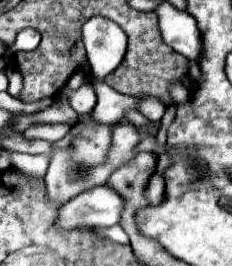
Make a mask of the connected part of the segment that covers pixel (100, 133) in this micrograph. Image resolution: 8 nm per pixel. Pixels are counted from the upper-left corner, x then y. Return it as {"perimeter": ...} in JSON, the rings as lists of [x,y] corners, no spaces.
{"perimeter":[[[87,125],[75,139],[73,163],[81,169],[89,169],[105,161],[111,145],[111,125]]]}

